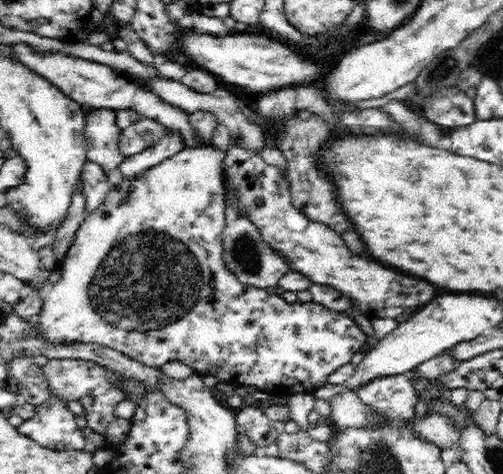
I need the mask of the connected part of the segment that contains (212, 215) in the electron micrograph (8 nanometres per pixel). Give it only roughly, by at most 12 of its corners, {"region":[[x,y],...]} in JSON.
{"region":[[186,148],[80,224],[33,335],[274,397],[352,318],[240,283],[227,152]]}

